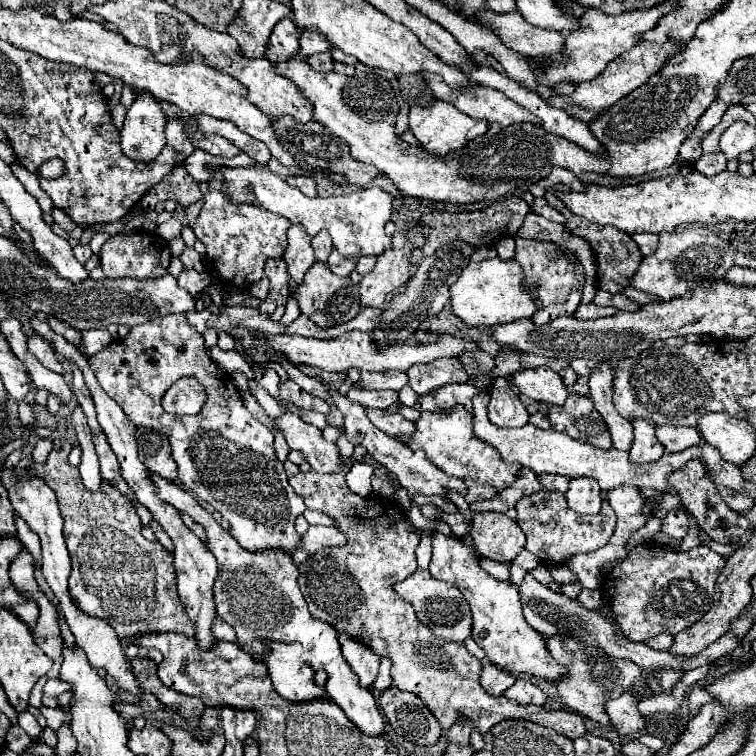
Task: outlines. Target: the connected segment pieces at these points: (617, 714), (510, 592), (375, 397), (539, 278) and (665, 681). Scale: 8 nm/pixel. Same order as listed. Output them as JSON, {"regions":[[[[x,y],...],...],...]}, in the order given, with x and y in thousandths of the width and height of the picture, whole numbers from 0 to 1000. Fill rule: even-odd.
{"regions":[[[[856,909],[856,914],[851,919],[843,919],[843,917],[827,917],[821,919],[819,925],[813,927],[806,927],[803,930],[803,943],[806,948],[811,951],[811,959],[813,964],[821,964],[824,962],[824,970],[827,972],[837,972],[837,970],[845,970],[853,956],[851,956],[851,948],[843,938],[843,930],[851,925],[851,922],[858,922],[861,919],[861,911]]],[[[573,705],[573,737],[567,745],[567,758],[575,766],[599,771],[612,782],[626,811],[626,848],[642,861],[644,872],[652,880],[679,893],[692,890],[708,896],[710,901],[724,901],[726,906],[734,906],[737,901],[750,896],[750,885],[734,877],[734,872],[724,861],[721,845],[697,827],[689,808],[687,779],[673,769],[660,769],[642,758],[626,724],[615,721],[599,708],[589,710],[583,705]]],[[[464,515],[462,528],[467,525],[467,530],[483,536],[483,538],[501,538],[501,541],[512,541],[520,533],[525,533],[525,517],[472,517]]],[[[681,313],[681,321],[684,321],[684,327],[681,327],[679,343],[687,345],[687,351],[694,361],[694,366],[692,366],[694,385],[708,390],[708,396],[713,401],[713,409],[702,419],[702,425],[708,430],[721,430],[737,419],[758,417],[769,401],[769,385],[771,385],[771,356],[763,348],[761,337],[742,332],[737,324],[731,324],[726,319]]],[[[885,885],[885,888],[869,888],[869,898],[877,906],[880,917],[888,917],[888,909],[898,901],[901,893],[903,893],[903,888],[890,888],[890,885]]]]}

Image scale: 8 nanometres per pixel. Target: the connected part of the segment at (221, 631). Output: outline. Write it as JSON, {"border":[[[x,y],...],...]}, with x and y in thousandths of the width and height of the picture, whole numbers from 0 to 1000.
{"border":[[[287,816],[284,819],[284,824],[282,824],[282,840],[287,843],[287,845],[298,845],[298,848],[313,848],[311,845],[311,835],[303,829],[303,824],[298,824],[292,816]]]}

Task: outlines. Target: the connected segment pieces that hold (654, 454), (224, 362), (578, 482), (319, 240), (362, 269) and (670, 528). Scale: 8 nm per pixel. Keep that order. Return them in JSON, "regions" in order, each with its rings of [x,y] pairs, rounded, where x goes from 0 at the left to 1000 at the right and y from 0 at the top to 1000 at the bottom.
{"regions":[[[[840,554],[840,583],[832,597],[832,610],[837,612],[861,612],[877,602],[877,591],[866,578],[866,565],[853,554]]],[[[282,459],[282,462],[276,462],[276,470],[287,480],[287,485],[292,485],[295,491],[308,493],[308,491],[319,488],[319,491],[324,491],[328,500],[337,500],[332,488],[329,488],[329,483],[324,480],[324,475],[313,464],[292,464],[290,459]]],[[[766,631],[755,634],[753,649],[747,652],[750,665],[758,676],[769,681],[790,681],[795,673],[795,655],[792,642],[782,631]]],[[[425,306],[411,316],[411,324],[417,332],[417,348],[430,348],[438,335],[438,313],[430,311],[430,306]]],[[[480,339],[478,340],[471,351],[470,358],[472,358],[478,364],[483,364],[491,360],[497,348],[497,339]]],[[[885,676],[882,684],[874,689],[874,702],[890,713],[903,713],[909,708],[911,687],[903,676]]]]}

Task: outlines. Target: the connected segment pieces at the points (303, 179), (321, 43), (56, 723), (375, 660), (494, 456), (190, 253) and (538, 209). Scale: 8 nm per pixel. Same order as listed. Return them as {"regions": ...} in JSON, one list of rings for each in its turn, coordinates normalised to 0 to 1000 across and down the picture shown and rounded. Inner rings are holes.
{"regions":[[[[398,231],[398,234],[382,234],[380,237],[385,245],[390,245],[393,250],[398,250],[403,258],[409,258],[409,261],[417,261],[419,255],[417,255],[417,239],[414,239],[414,234],[406,234],[406,231]]],[[[401,41],[396,52],[396,75],[411,75],[417,70],[427,70],[435,65],[435,54],[425,49],[422,41]]],[[[54,935],[54,943],[62,951],[62,962],[70,964],[70,967],[75,967],[81,959],[91,959],[94,956],[94,943],[83,940],[81,935],[73,935],[73,938]]],[[[459,840],[448,843],[451,851],[451,864],[456,869],[456,874],[462,877],[462,882],[467,885],[467,890],[475,896],[475,906],[485,909],[496,901],[499,888],[501,888],[501,869],[491,864],[491,858],[485,858],[480,851],[467,848]]],[[[610,536],[589,546],[557,546],[557,552],[549,557],[549,573],[544,583],[538,583],[538,589],[544,594],[560,594],[567,610],[573,610],[573,615],[578,615],[589,626],[607,634],[623,631],[631,639],[655,644],[657,652],[676,642],[689,623],[689,615],[671,615],[657,594],[626,578],[626,549]]],[[[245,327],[245,332],[237,337],[237,343],[239,343],[242,353],[247,353],[247,356],[274,358],[274,356],[271,356],[271,345],[269,345],[269,340],[266,340],[255,327]]],[[[708,263],[708,271],[702,274],[710,284],[718,284],[721,290],[726,290],[726,292],[734,292],[734,295],[747,295],[747,287],[739,282],[739,279],[734,279],[721,263]]]]}

